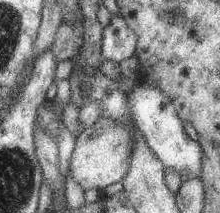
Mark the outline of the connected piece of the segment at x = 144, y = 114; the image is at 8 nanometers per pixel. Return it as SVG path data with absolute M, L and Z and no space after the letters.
M142 82L142 84L136 83L127 96L128 104L132 106L130 114L134 118L134 124L144 134L150 150L158 156L165 168L172 168L179 174L187 171L190 178L201 178L202 148L198 142L188 137L183 121L176 114L172 102L165 97L164 92L156 86Z

